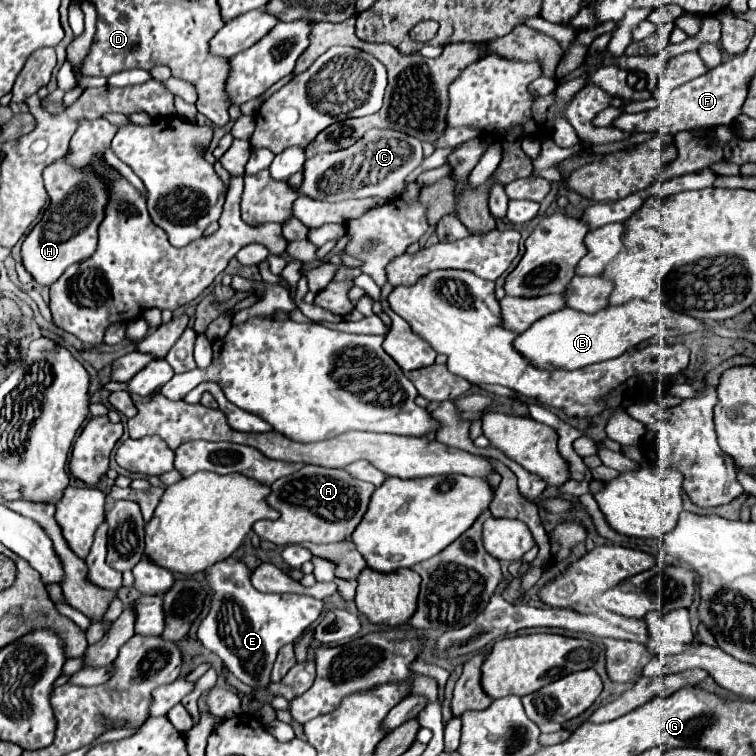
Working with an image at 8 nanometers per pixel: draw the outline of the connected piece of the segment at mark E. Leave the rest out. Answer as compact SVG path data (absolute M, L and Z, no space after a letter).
M226 558L218 564L214 564L208 570L208 582L210 588L214 592L212 596L212 608L210 614L202 620L200 628L198 628L198 640L212 652L216 652L224 666L244 684L248 684L254 692L252 698L260 704L270 704L274 694L268 690L270 686L270 672L272 672L272 664L276 660L278 650L284 644L292 644L296 642L304 630L316 622L324 610L324 602L310 598L310 596L300 596L300 594L262 594L258 592L252 584L250 584L250 570L236 558Z

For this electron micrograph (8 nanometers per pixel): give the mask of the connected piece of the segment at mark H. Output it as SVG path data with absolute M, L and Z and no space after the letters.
M66 156L46 166L44 182L46 192L50 194L50 206L22 244L22 264L38 284L50 286L70 264L90 258L90 254L96 250L98 226L104 220L110 192L106 170L108 168L94 168L94 164L88 164L86 168L76 168L66 162Z

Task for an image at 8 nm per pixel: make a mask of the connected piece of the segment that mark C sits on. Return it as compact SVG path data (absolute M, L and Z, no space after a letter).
M370 128L356 144L306 160L300 192L324 202L340 202L366 196L394 198L404 190L404 178L414 168L418 168L422 160L422 144L418 138L398 130Z

